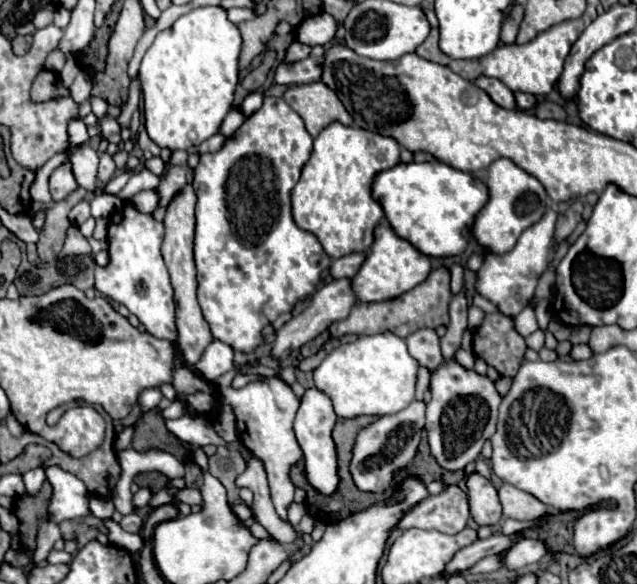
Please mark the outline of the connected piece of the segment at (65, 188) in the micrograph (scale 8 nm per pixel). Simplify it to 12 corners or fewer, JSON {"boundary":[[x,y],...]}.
{"boundary":[[69,163],[49,177],[53,201],[65,199],[77,183]]}

